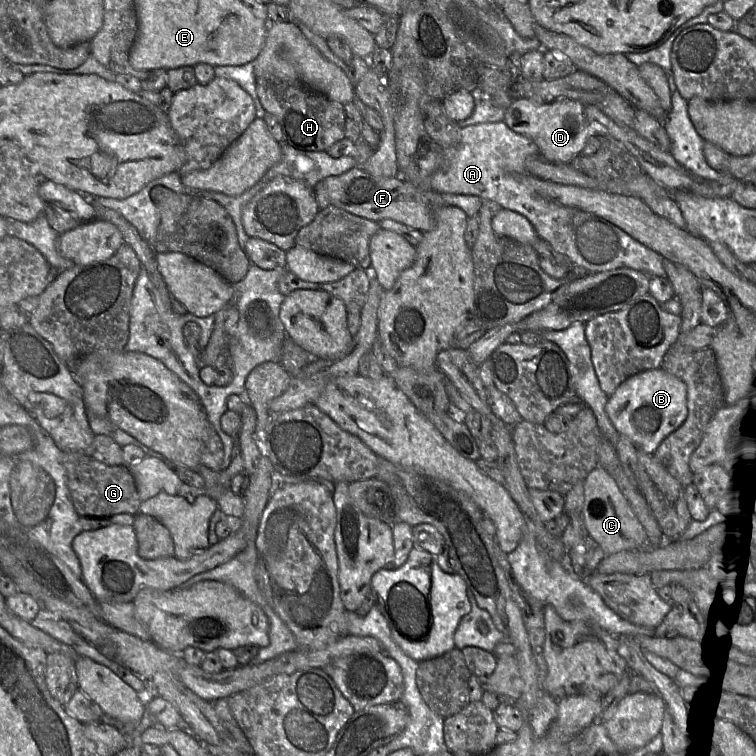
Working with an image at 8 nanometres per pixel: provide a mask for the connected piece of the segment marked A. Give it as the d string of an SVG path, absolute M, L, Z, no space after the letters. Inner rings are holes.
M502 121L466 126L461 129L459 143L450 148L442 148L443 161L429 180L429 186L437 193L477 196L482 200L493 201L502 209L524 216L537 235L548 243L557 253L567 256L572 263L591 273L598 273L627 267L647 273L651 277L667 277L664 257L631 237L608 220L578 208L566 207L537 195L521 182L525 173L525 160L538 155L537 145L528 137L517 134Z

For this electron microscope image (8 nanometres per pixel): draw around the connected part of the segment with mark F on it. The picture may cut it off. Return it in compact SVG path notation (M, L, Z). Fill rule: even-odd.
M354 167L343 174L319 181L314 187L314 196L320 209L333 205L355 216L376 222L393 220L423 233L434 226L432 210L424 202L420 190L402 177L375 176L361 167Z

